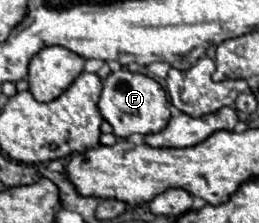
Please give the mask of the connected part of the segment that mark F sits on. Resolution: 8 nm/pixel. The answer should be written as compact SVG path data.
M127 68L109 74L102 81L103 89L99 110L101 115L111 126L113 134L119 138L127 138L131 134L153 134L167 126L169 122L169 100L165 90L145 74L133 74Z

